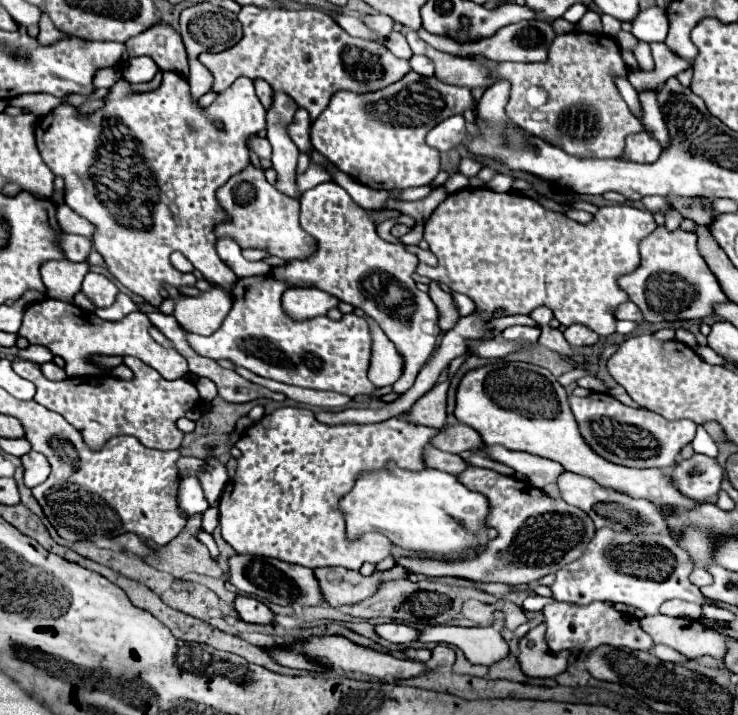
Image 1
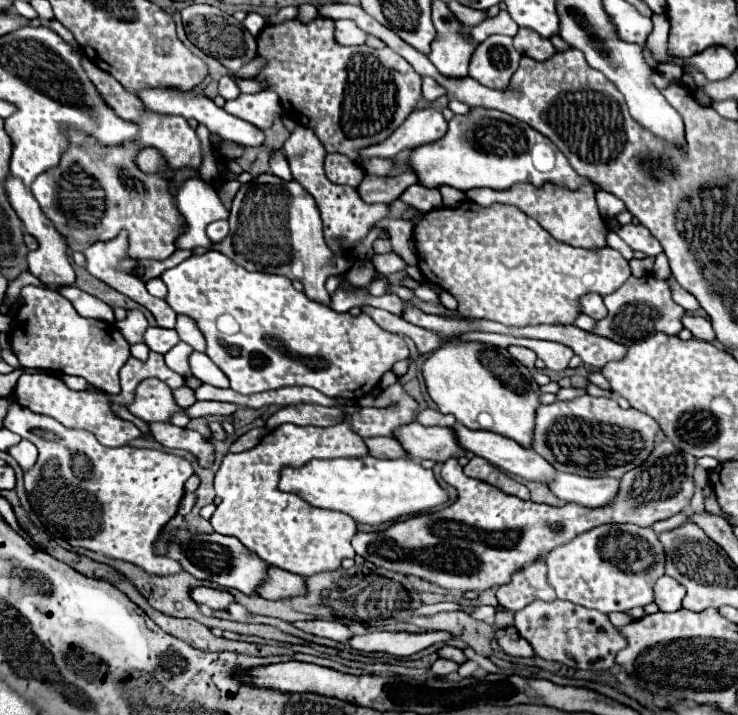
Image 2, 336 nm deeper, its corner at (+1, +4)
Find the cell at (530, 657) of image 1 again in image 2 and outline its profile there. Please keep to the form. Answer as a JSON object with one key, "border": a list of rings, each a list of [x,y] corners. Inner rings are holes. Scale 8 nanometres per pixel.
{"border":[[[513,626],[503,628],[503,634],[497,636],[497,642],[501,650],[511,656],[533,656],[533,648],[529,648],[527,640],[521,640],[521,636],[517,636],[517,630]]]}

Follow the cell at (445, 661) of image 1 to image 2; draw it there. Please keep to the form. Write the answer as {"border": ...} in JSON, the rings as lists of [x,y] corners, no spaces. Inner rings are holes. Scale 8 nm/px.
{"border":[[[439,658],[439,660],[431,666],[431,670],[433,670],[437,676],[445,676],[445,674],[457,672],[457,668],[459,668],[459,664],[455,664],[453,660],[445,660],[445,658]]]}

